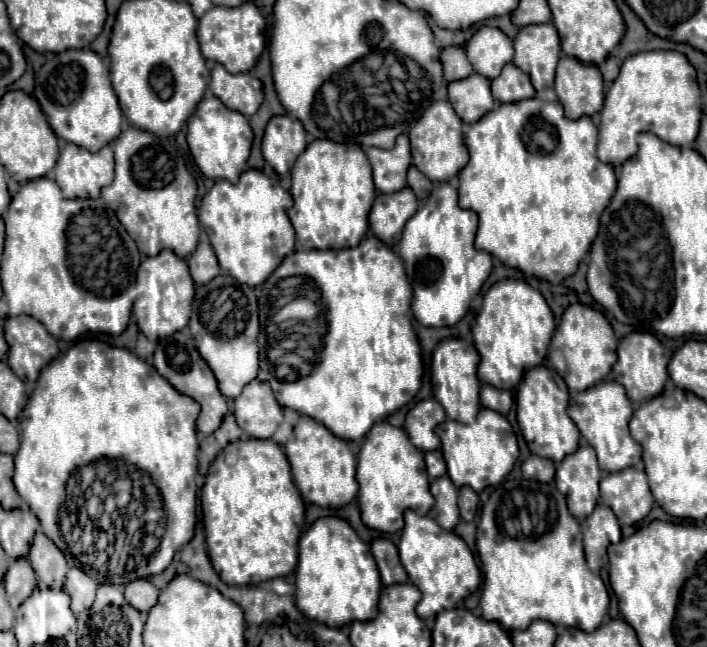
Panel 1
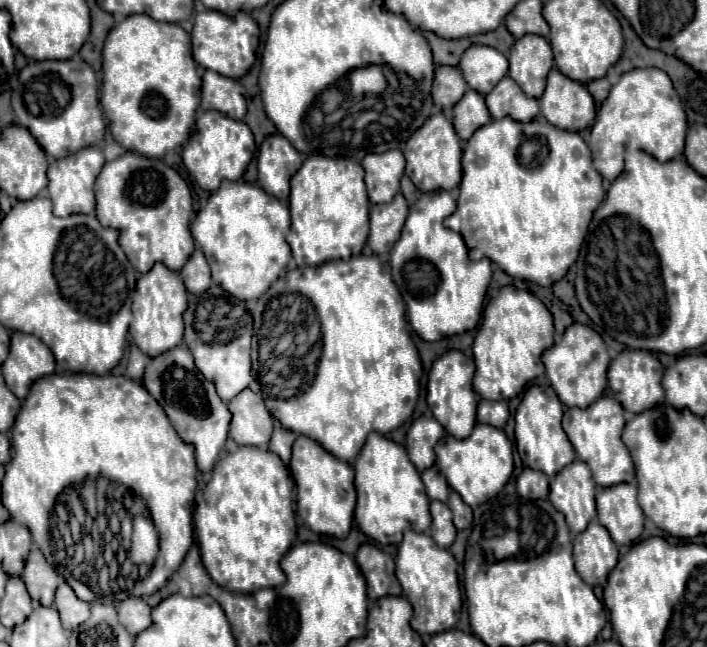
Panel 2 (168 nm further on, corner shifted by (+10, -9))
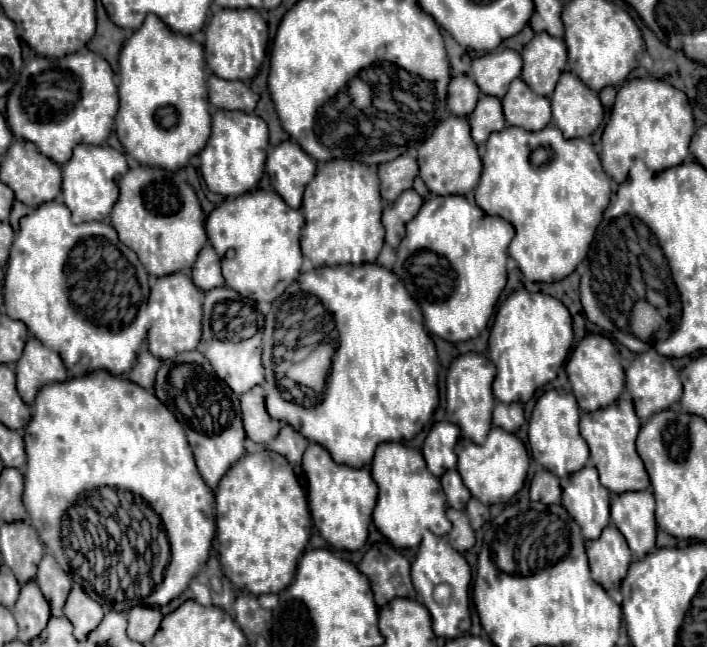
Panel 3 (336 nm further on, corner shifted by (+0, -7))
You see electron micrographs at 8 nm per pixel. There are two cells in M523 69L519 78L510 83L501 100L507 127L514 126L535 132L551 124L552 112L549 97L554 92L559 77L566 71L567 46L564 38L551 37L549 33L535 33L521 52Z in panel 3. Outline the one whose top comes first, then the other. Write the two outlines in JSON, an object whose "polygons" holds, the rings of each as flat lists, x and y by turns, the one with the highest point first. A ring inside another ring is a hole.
{"polygons":[[[535,33,521,52,523,69,519,76,534,93,549,98,559,77,566,71,567,46,564,38]],[[522,78,510,83,501,102,507,127,514,126,535,132,551,124,551,101,534,93]]]}

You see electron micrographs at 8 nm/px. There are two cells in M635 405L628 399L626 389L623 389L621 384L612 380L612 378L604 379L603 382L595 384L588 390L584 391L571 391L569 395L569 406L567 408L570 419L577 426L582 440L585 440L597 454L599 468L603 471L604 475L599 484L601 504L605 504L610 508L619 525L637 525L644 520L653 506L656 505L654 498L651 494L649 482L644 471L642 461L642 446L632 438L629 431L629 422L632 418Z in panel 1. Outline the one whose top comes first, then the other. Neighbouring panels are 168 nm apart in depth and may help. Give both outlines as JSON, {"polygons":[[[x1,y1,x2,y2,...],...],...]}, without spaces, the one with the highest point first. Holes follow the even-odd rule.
{"polygons":[[[610,377,588,390,570,392,568,415,577,426,582,440,594,448,599,468,604,474,617,473,625,468,644,468,642,446,632,438,629,431,634,408,635,405,628,399,626,389]],[[644,469,605,473,599,484,601,504,610,508,619,525,637,525,656,505]]]}

